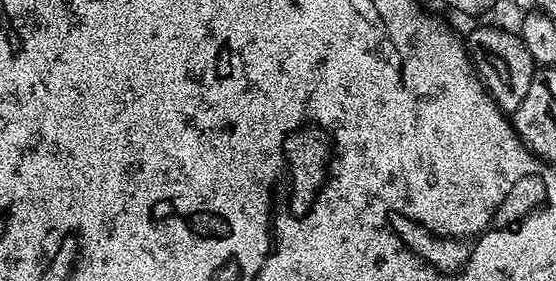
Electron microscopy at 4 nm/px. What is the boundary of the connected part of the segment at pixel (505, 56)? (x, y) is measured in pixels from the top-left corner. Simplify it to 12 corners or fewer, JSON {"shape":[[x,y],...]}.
{"shape":[[514,29],[465,38],[491,99],[514,112],[537,69]]}

